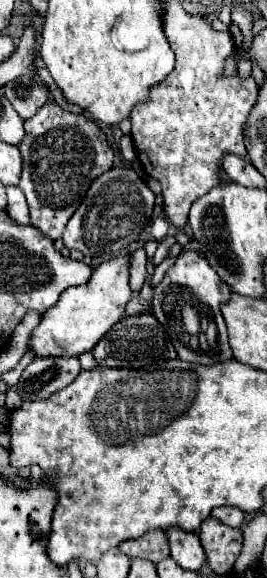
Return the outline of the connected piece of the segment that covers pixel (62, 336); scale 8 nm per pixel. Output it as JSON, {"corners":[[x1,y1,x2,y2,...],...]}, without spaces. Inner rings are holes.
{"corners":[[125,254,99,264,87,284,65,290,59,302,43,312,41,324,31,332,29,350,35,358,79,356,91,352,93,344,97,344,97,340,101,340,101,336,123,318,129,298,129,254]]}

